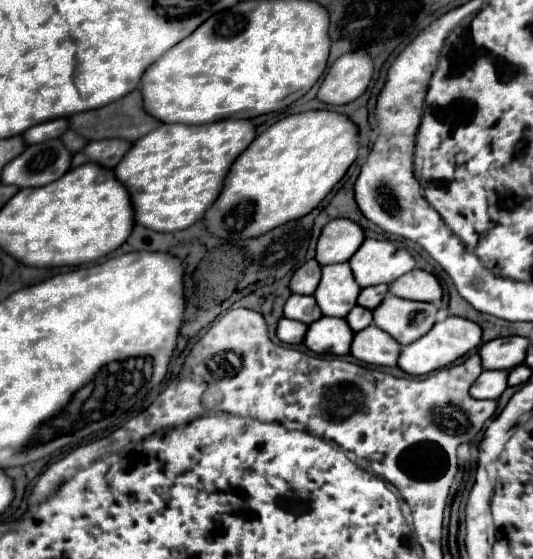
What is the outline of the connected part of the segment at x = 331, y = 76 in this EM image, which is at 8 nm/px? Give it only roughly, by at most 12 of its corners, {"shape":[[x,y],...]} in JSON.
{"shape":[[367,53],[341,55],[317,99],[355,101],[373,77]]}

